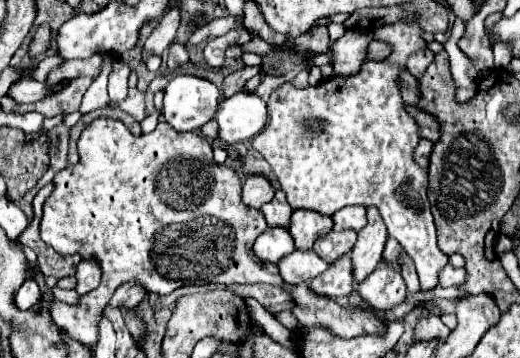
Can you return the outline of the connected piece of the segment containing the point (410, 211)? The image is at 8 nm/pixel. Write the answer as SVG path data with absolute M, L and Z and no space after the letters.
M388 24L374 28L374 38L388 42L394 52L382 62L366 62L356 76L338 76L324 80L320 86L308 86L304 90L294 90L290 82L274 90L268 100L270 122L266 128L254 136L252 146L262 158L272 166L282 190L292 208L314 210L322 216L332 216L344 206L376 206L388 234L398 240L404 252L414 260L422 290L430 290L438 284L438 272L446 266L448 256L436 246L436 228L430 214L430 204L426 196L428 176L426 170L418 168L412 158L414 146L418 144L418 126L412 116L406 114L402 96L398 90L398 74L404 68L412 52L424 50L426 42L420 38L418 24Z

